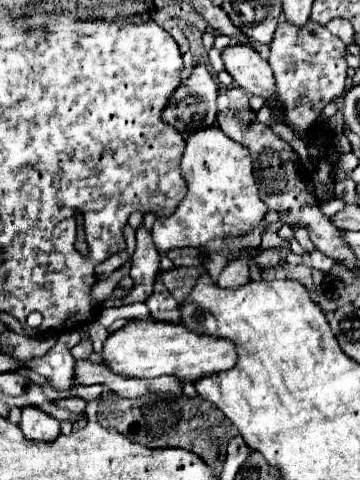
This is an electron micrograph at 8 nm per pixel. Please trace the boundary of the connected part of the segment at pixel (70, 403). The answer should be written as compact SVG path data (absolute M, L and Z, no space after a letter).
M59 398L53 402L57 408L65 408L69 412L85 412L85 402L81 398Z

